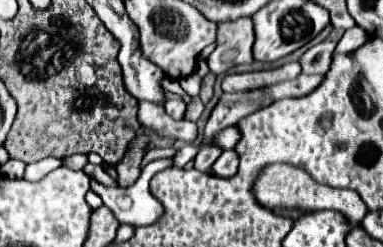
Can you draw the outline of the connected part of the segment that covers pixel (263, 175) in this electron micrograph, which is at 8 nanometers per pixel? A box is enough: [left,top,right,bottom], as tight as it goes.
[253,163,367,223]

